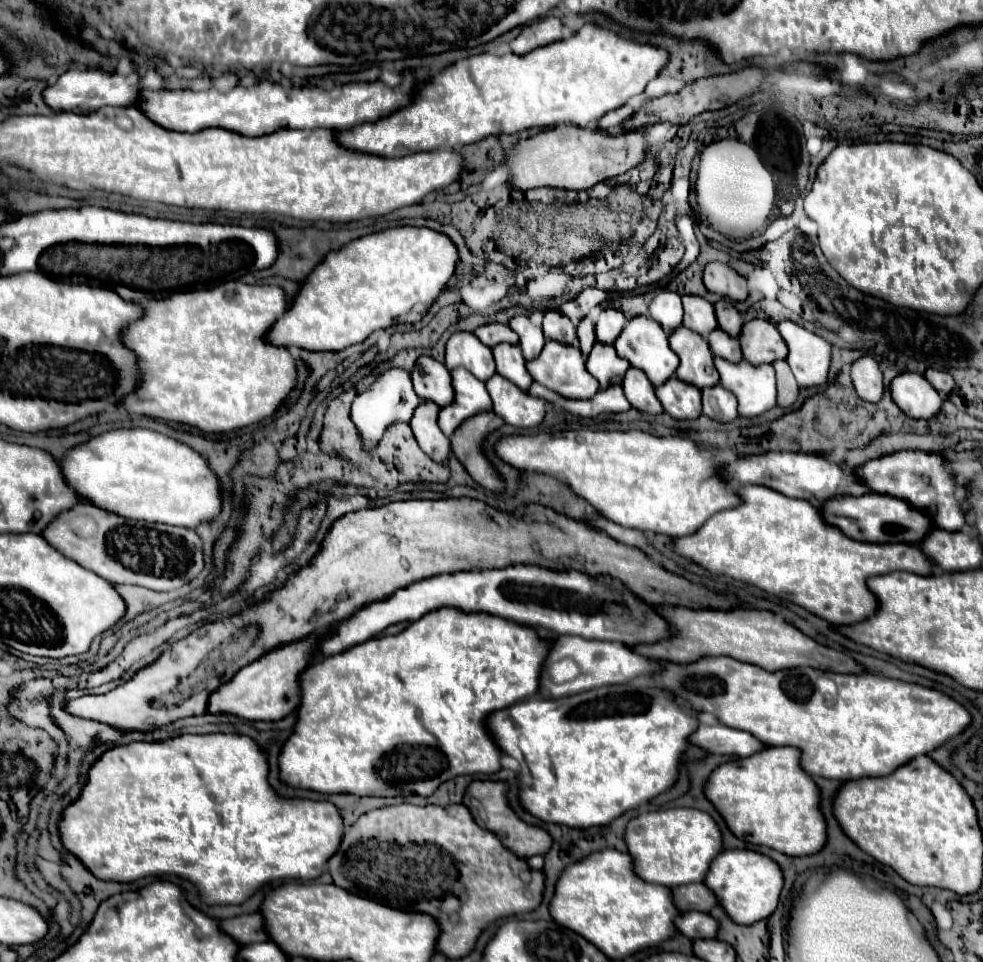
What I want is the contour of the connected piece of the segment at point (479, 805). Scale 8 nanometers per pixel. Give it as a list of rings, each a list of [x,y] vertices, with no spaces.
[[[472,781],[468,787],[466,787],[466,793],[464,793],[464,799],[462,799],[462,805],[466,805],[474,817],[474,821],[484,827],[486,831],[494,833],[502,845],[514,853],[516,857],[520,859],[528,859],[532,855],[544,855],[548,853],[550,845],[552,845],[552,839],[550,835],[540,829],[540,827],[532,827],[532,825],[526,825],[522,823],[516,813],[508,807],[506,803],[506,785],[500,783],[500,781]]]

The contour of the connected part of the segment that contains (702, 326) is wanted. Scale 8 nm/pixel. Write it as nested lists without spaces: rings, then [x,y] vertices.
[[[684,295],[682,303],[684,303],[684,325],[688,329],[706,337],[710,331],[718,327],[714,307],[710,301],[694,295]]]

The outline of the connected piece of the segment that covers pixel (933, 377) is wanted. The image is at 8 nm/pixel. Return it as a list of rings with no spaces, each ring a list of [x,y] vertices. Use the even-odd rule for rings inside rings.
[[[928,369],[924,373],[924,377],[930,381],[930,385],[938,391],[938,393],[944,393],[946,397],[954,391],[954,379],[950,373],[946,371],[936,371],[936,369]]]

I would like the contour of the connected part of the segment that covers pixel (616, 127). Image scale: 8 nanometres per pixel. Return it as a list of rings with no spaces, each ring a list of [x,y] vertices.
[[[622,106],[614,111],[608,112],[597,123],[596,128],[605,130],[611,134],[622,132],[622,125],[634,112],[627,106]]]

